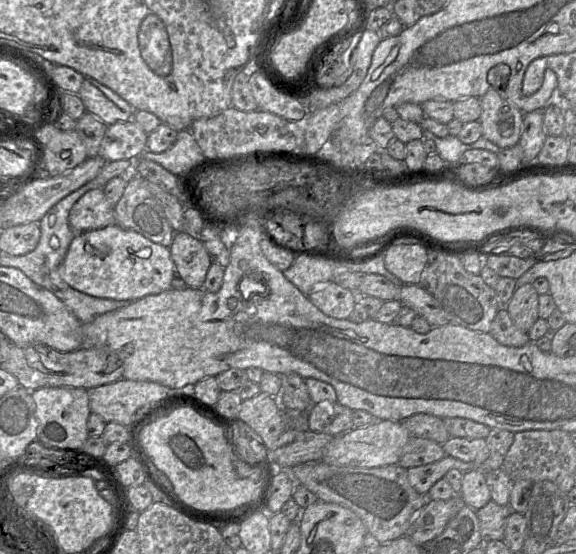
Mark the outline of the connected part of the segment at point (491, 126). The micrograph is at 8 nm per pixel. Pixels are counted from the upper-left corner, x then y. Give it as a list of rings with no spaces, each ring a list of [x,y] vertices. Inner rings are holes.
[[[496,90],[487,91],[480,103],[482,136],[500,149],[516,145],[522,132],[524,113]]]

